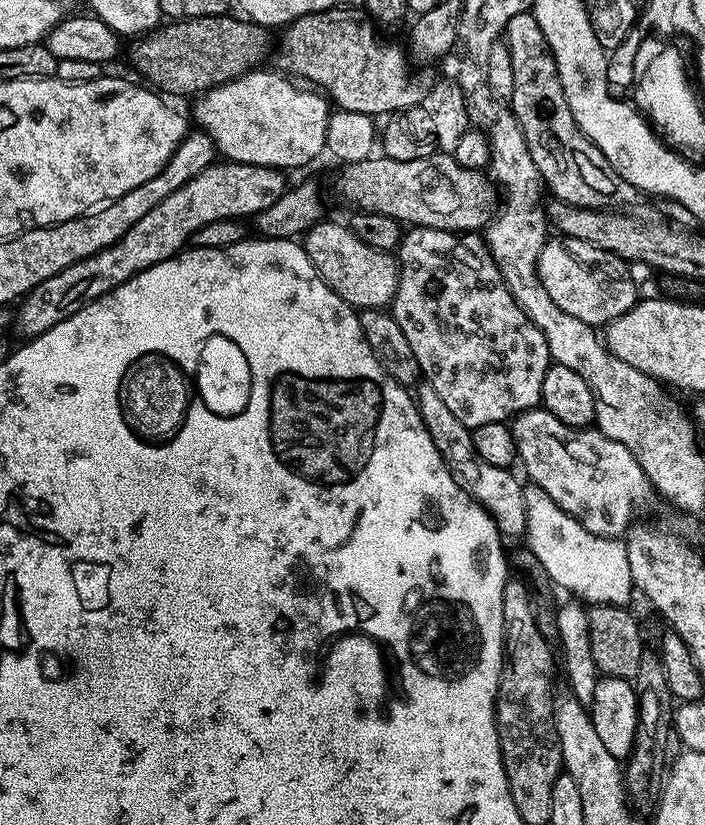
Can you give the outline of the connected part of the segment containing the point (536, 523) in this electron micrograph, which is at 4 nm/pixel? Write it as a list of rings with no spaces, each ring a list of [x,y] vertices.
[[[525,487],[528,546],[547,576],[558,586],[585,598],[589,605],[629,605],[634,585],[630,574],[626,542],[619,537],[590,534],[585,527],[561,510],[540,487]]]

